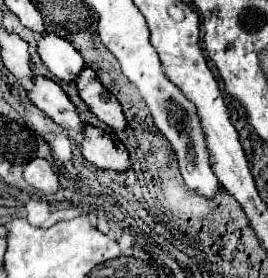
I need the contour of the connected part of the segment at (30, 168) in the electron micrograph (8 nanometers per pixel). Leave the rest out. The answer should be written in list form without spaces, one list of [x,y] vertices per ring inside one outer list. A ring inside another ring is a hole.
[[[33,158],[25,166],[23,176],[33,188],[37,188],[37,190],[41,190],[45,194],[53,194],[59,188],[59,180],[57,180],[55,172],[51,170],[51,166],[49,166],[49,162],[45,158]]]

